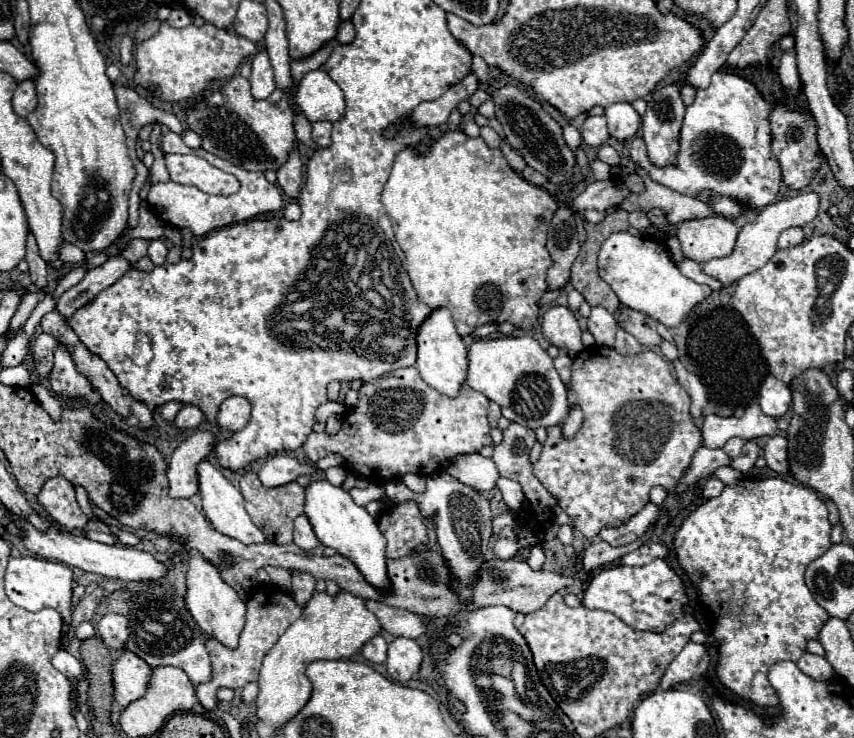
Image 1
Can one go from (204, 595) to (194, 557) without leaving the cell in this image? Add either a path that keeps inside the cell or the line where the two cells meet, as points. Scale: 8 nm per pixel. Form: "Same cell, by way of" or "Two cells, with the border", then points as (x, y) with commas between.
Same cell, by way of (202, 576)

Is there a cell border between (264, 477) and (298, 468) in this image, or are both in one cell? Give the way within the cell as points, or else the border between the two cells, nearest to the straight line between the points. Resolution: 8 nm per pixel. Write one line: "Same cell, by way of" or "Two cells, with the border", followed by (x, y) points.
Same cell, by way of (293, 475)

